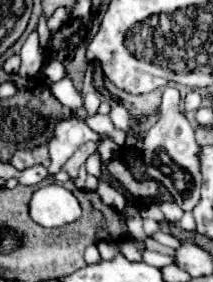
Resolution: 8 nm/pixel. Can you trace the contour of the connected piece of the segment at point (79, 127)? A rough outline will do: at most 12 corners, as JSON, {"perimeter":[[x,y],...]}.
{"perimeter":[[61,120],[49,140],[51,166],[59,172],[73,152],[103,134],[85,122]]}

